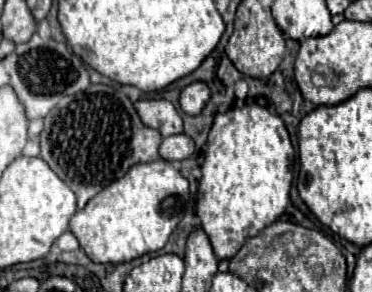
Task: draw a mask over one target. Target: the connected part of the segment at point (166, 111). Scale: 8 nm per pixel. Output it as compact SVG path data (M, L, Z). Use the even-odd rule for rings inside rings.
M139 99L135 103L135 109L137 109L141 121L147 127L161 131L163 137L183 131L181 115L177 113L175 105L167 99Z

